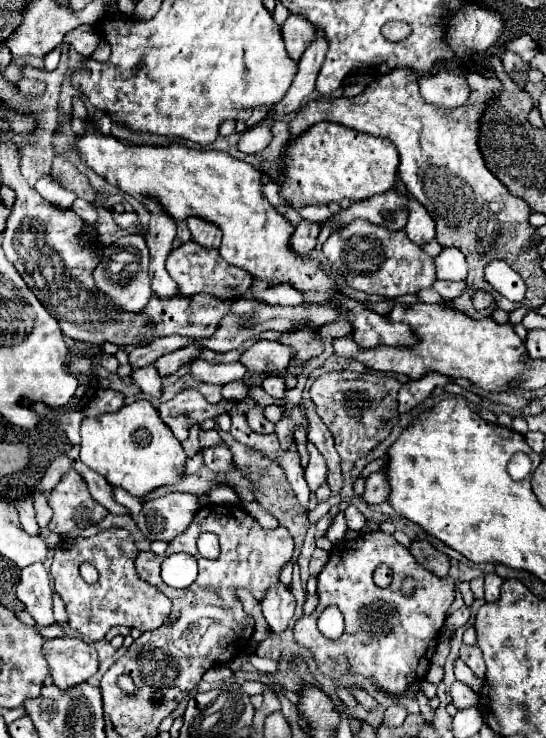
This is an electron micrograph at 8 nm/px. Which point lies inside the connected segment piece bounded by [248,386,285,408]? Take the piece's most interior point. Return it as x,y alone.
257,393

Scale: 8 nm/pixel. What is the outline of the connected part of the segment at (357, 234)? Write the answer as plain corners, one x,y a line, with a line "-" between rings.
354,220
348,228
334,230
322,246
322,252
332,274
344,276
354,290
366,294
380,294
386,298
418,294
436,280
432,256
428,256
418,244
412,244
404,230
392,232
364,220

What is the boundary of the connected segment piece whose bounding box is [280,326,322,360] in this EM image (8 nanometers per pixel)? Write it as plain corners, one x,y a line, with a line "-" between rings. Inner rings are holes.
304,326
302,330
296,330
296,332
288,334
288,336
284,336
280,342
292,346
292,350
294,350
294,358
308,360
308,358
318,356
318,354
322,352
320,338
318,338
318,336
312,336
314,330
316,330
316,328
308,328
308,326

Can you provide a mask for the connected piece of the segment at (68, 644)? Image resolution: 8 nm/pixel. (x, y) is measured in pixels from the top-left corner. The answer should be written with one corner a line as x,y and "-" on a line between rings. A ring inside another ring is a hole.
54,638
54,640
48,640
46,646
48,646
48,650
44,648
44,656
46,656
48,668
50,668
50,676
58,688
64,690
64,688
82,684
90,676
96,674
98,660
96,660
96,650
94,650
92,642
86,644
80,638

